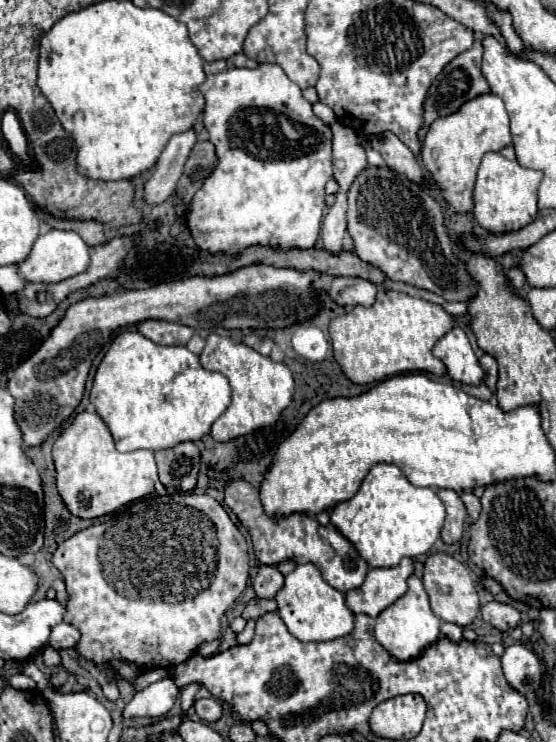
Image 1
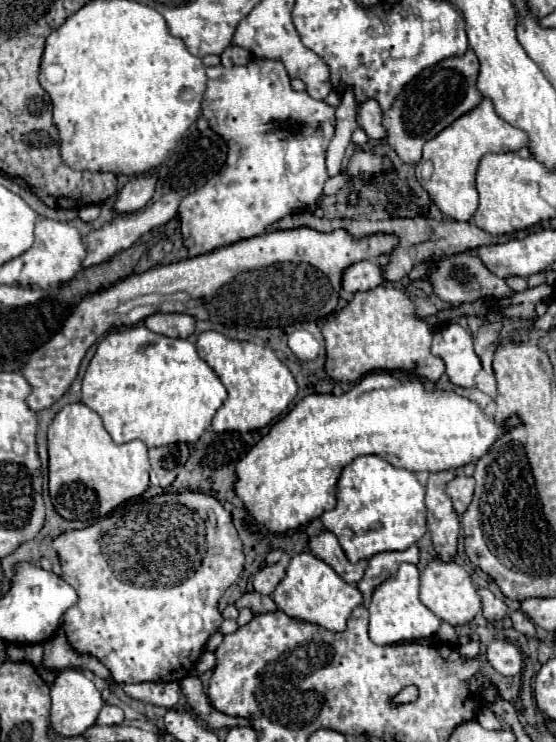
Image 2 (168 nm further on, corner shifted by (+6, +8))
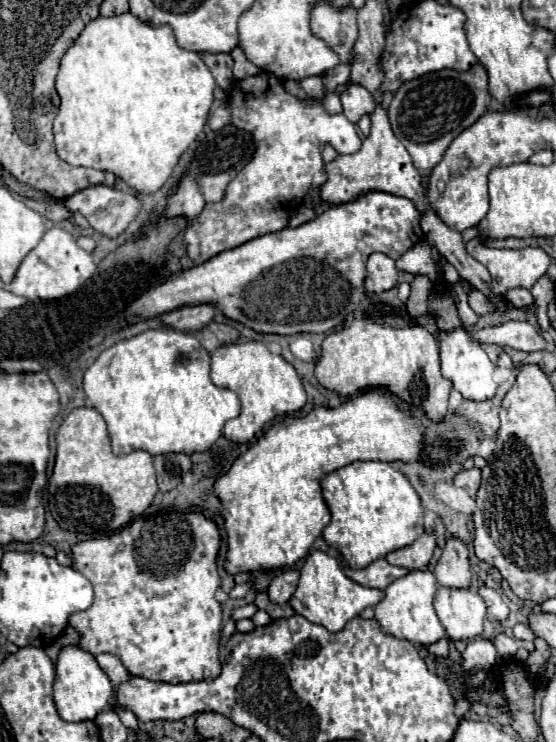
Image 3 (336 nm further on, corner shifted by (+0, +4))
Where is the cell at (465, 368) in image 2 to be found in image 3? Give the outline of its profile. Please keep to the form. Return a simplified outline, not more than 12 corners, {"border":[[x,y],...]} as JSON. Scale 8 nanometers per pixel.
{"border":[[464,328],[440,330],[442,376],[470,400],[496,392],[494,364]]}

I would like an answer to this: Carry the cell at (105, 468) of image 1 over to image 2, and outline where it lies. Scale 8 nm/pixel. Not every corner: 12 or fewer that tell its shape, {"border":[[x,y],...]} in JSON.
{"border":[[86,404],[48,428],[66,520],[100,520],[148,488],[148,448],[114,444]]}

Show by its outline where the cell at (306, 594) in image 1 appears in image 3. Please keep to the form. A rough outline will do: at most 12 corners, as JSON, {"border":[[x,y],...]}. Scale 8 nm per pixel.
{"border":[[312,550],[290,606],[340,632],[382,600],[352,582],[338,560]]}

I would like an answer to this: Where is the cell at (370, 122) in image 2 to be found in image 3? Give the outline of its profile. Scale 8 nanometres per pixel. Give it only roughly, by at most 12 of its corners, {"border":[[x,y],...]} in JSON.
{"border":[[358,84],[340,94],[344,116],[354,124],[376,110],[374,96]]}

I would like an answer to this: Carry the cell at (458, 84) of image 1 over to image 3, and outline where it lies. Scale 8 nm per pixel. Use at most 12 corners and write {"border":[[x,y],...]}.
{"border":[[486,68],[404,82],[388,116],[428,172],[488,110]]}

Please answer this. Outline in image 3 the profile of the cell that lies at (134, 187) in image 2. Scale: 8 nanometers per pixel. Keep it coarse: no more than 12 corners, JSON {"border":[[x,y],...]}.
{"border":[[108,186],[64,204],[98,234],[124,232],[142,208],[138,196]]}

